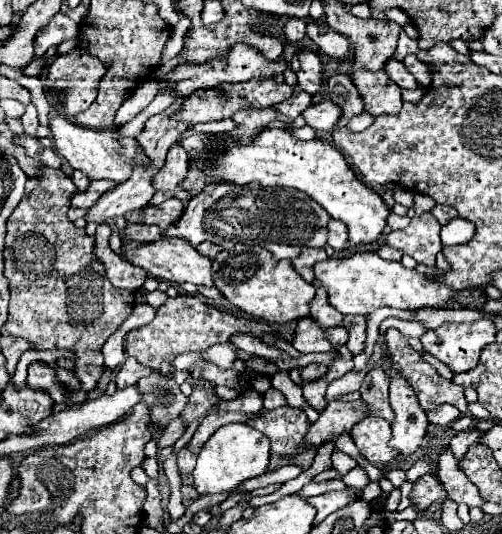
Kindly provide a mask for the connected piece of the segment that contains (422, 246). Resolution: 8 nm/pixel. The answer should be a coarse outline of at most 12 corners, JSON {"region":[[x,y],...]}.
{"region":[[415,216],[387,244],[419,264],[435,266],[441,252],[439,222]]}

